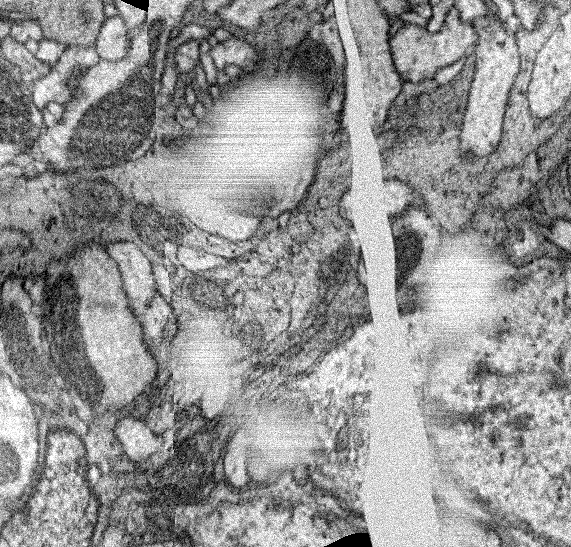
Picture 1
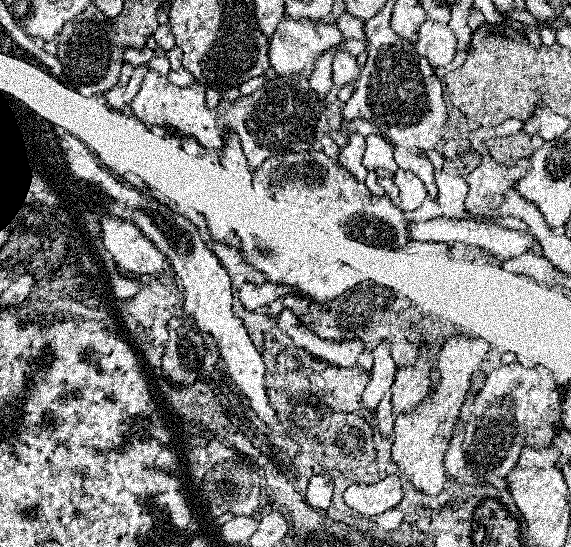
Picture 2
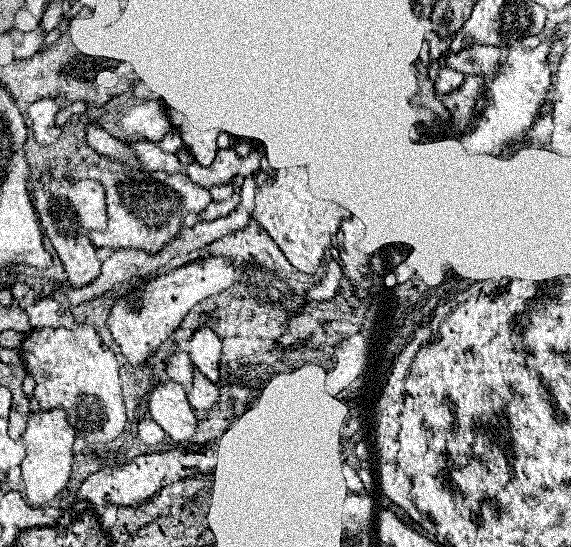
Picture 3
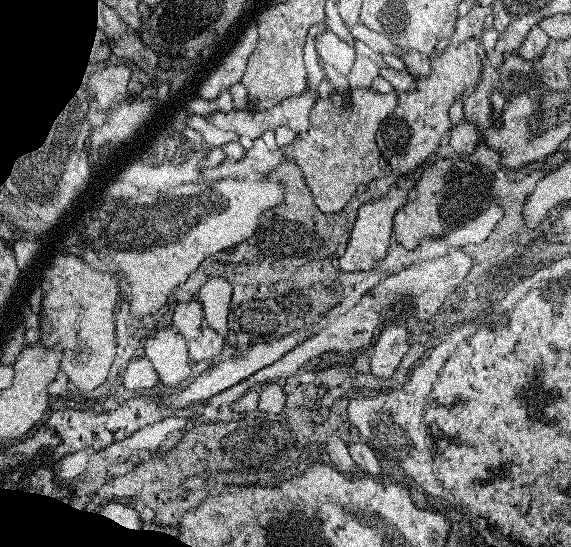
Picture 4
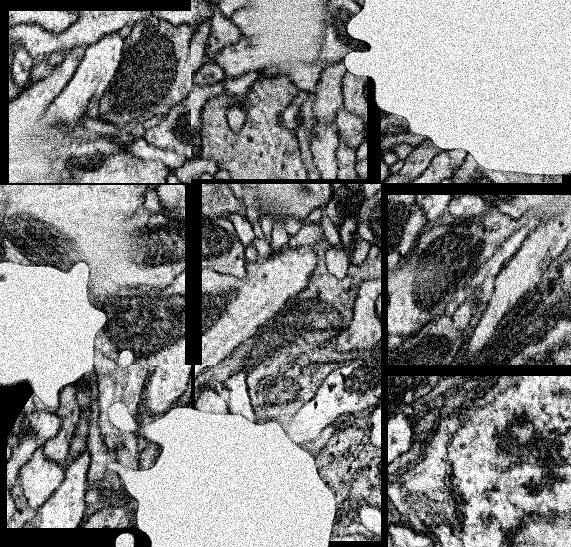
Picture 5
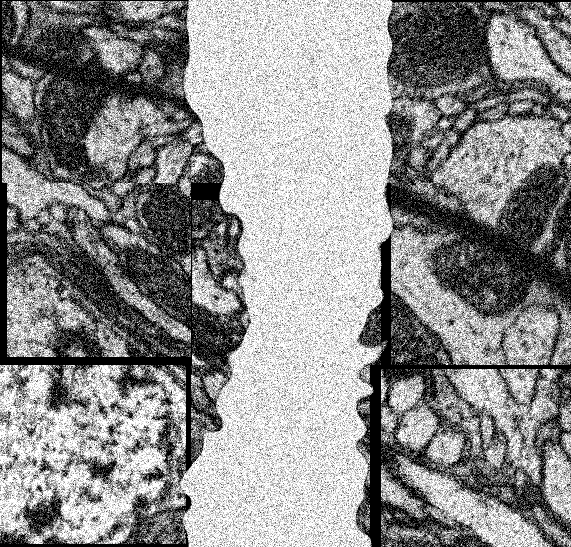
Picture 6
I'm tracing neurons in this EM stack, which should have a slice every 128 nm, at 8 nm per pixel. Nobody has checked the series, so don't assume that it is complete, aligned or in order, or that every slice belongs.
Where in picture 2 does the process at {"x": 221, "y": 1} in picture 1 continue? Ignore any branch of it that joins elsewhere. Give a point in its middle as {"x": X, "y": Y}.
{"x": 294, "y": 42}

